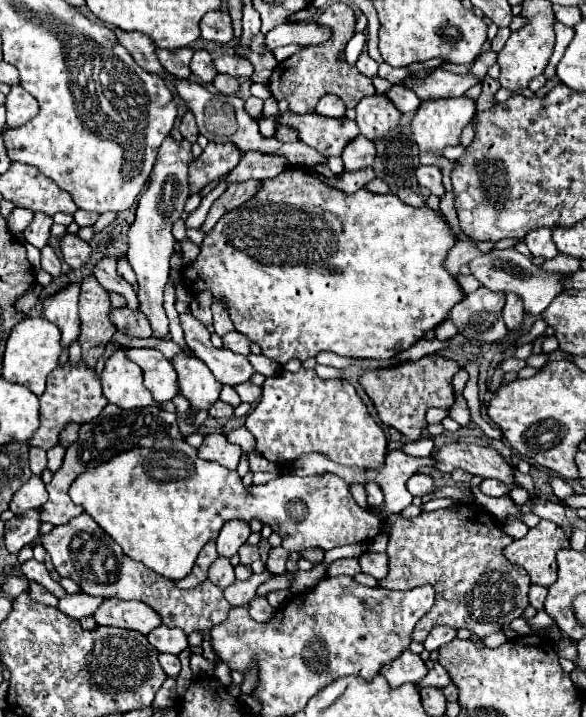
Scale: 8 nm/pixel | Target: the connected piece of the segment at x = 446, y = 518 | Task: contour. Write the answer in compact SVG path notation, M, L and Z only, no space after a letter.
M454 503L448 509L394 521L386 549L390 571L382 587L407 591L430 583L436 589L434 613L416 623L412 641L422 643L436 625L464 627L476 637L486 637L522 617L528 607L530 577L504 557L502 551L510 541L514 539L476 503Z

